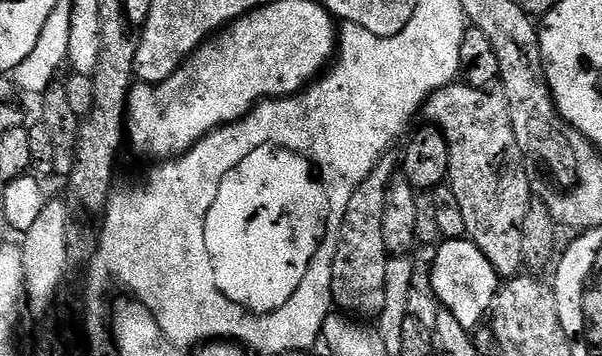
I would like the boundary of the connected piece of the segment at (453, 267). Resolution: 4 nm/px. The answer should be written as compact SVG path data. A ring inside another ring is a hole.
M465 237L446 239L437 249L437 256L433 259L432 294L442 308L454 314L460 325L468 329L482 326L484 319L481 318L484 315L486 318L499 290L499 277L491 261L487 261L484 253Z

